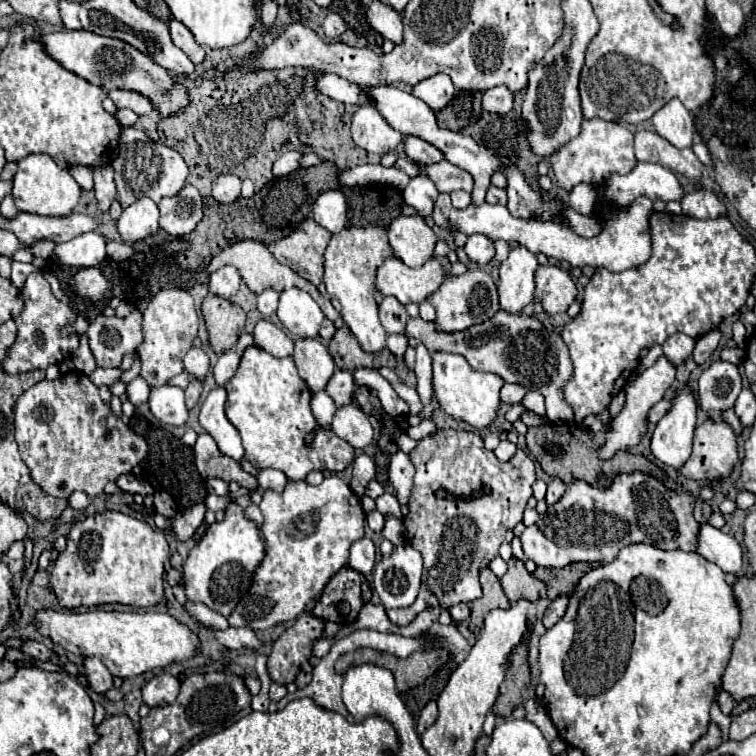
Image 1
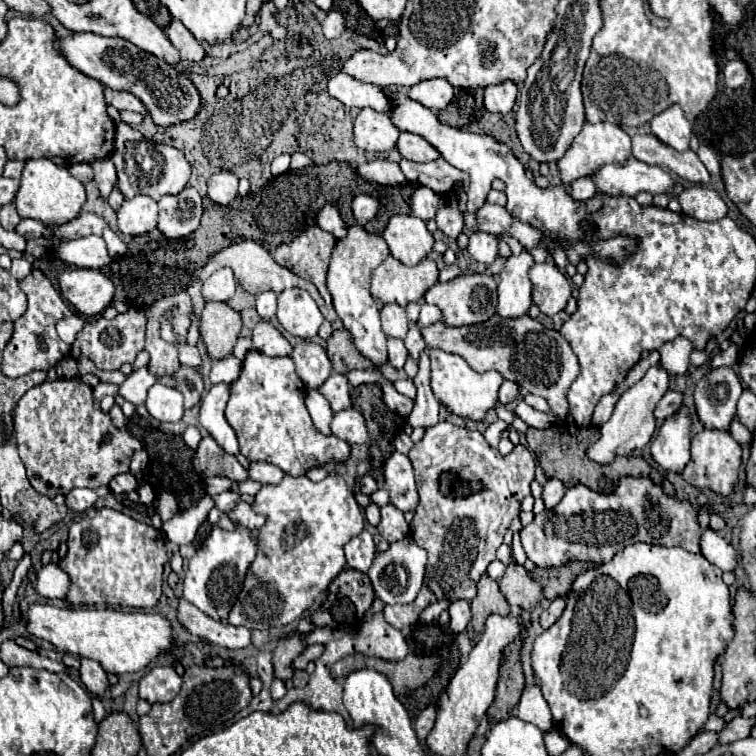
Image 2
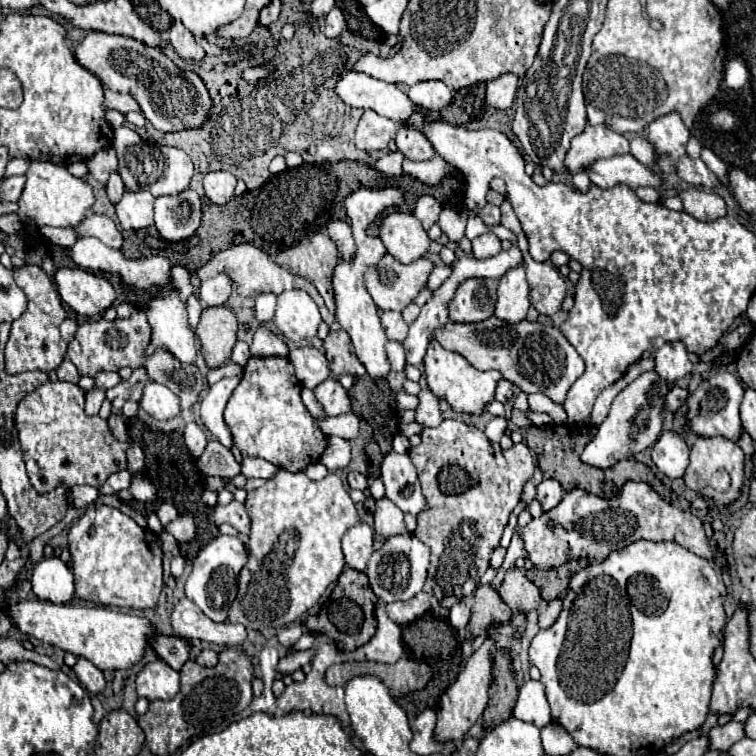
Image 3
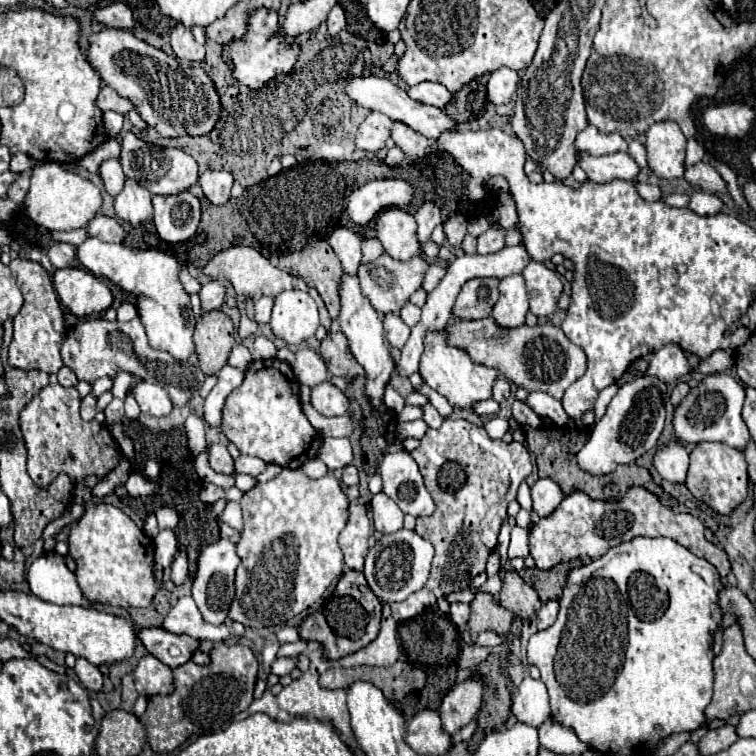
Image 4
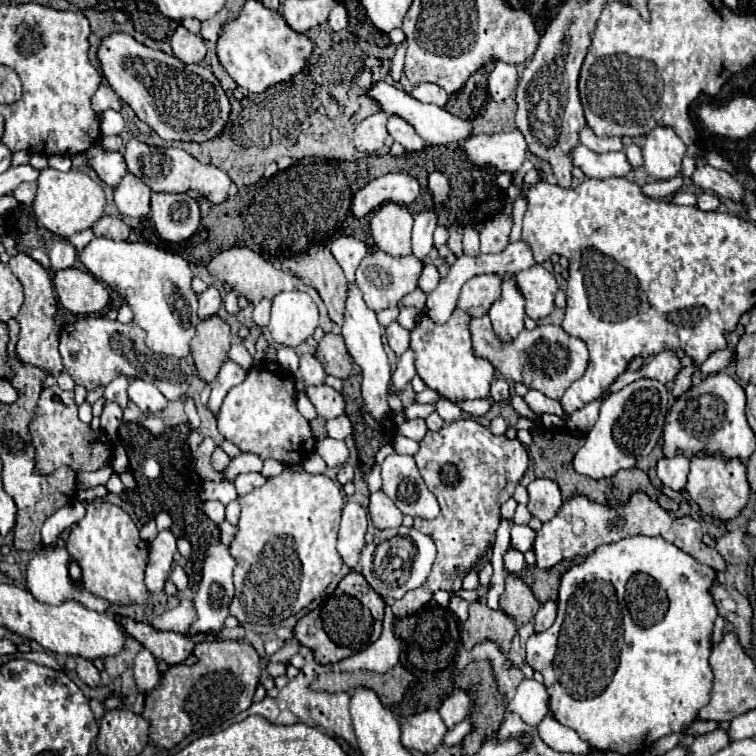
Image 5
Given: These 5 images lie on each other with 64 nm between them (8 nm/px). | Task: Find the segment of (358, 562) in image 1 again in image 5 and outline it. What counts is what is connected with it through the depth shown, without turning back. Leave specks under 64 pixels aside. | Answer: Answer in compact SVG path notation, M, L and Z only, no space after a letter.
M346 502L342 510L342 524L338 532L338 554L350 568L358 566L358 554L364 546L364 532L368 516L356 502Z

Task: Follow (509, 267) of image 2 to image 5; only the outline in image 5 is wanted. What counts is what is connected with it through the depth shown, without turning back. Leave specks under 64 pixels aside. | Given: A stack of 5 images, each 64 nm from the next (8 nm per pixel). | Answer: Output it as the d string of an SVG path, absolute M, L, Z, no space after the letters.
M514 280L502 284L502 296L492 304L488 316L498 340L512 342L520 334L524 328L524 298L518 294Z

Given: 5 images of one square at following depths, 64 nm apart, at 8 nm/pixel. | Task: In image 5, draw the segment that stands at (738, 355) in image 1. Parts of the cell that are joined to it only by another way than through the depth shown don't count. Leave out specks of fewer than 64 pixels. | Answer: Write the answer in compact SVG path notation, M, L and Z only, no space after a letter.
M664 350L660 354L656 354L644 368L640 368L646 372L644 378L654 378L662 384L668 384L674 380L674 376L680 370L680 362L676 358L676 354L672 350Z

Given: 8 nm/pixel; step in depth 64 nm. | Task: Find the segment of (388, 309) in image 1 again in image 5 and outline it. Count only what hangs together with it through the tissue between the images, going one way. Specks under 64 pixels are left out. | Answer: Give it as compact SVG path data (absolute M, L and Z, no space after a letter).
M392 322L392 324L386 328L386 338L388 338L388 344L390 344L390 348L394 350L394 354L396 354L398 358L408 350L410 334L408 334L408 330L402 328L398 322Z

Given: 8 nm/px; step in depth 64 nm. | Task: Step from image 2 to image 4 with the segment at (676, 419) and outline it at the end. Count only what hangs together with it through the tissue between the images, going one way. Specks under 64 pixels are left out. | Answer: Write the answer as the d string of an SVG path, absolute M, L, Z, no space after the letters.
M668 442L656 452L654 466L664 480L672 484L684 484L688 472L688 452L682 444Z

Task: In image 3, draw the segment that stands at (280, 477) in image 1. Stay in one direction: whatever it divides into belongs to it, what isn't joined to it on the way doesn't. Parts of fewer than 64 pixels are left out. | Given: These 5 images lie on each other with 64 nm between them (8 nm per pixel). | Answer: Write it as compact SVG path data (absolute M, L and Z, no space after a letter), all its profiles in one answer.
M246 456L246 458L242 458L240 466L242 466L242 474L246 478L272 478L278 472L278 468L274 464L266 462L262 458L248 458Z

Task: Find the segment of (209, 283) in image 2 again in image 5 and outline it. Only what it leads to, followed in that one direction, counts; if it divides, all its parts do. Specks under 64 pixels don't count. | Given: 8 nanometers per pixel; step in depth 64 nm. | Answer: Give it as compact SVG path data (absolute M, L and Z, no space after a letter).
M210 286L206 292L202 292L202 294L198 296L198 300L200 300L200 308L198 308L198 316L200 316L200 320L206 320L206 318L214 316L214 314L218 312L220 304L222 304L220 290L214 288L214 286Z

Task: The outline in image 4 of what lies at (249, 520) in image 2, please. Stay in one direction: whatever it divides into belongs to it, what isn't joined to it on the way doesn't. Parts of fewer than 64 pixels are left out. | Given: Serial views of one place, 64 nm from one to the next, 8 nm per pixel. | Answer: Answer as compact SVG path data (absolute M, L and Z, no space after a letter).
M228 502L224 508L224 514L220 518L220 522L230 524L236 530L242 530L242 512L240 512L240 504L238 502Z

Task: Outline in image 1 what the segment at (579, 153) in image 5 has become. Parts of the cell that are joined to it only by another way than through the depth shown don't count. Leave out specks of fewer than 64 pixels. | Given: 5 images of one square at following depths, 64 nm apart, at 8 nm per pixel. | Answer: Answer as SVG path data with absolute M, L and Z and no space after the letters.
M638 162L628 174L612 172L598 192L616 206L626 206L642 194L650 200L660 198L664 202L680 200L684 194L672 170L650 162Z

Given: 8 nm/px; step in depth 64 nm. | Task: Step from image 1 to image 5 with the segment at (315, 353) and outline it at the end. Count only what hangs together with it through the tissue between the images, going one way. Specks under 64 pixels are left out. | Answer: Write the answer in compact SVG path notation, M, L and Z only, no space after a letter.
M302 354L300 356L300 370L298 370L298 376L306 382L306 384L324 384L324 378L326 378L326 372L322 368L322 364L312 356L312 354Z

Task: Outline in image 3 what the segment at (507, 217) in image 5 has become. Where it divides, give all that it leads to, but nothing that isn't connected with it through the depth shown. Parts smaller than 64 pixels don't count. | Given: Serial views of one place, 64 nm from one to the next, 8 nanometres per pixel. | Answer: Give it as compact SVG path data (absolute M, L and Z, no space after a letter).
M486 232L472 240L472 252L476 258L490 258L502 250L500 238L494 232Z

